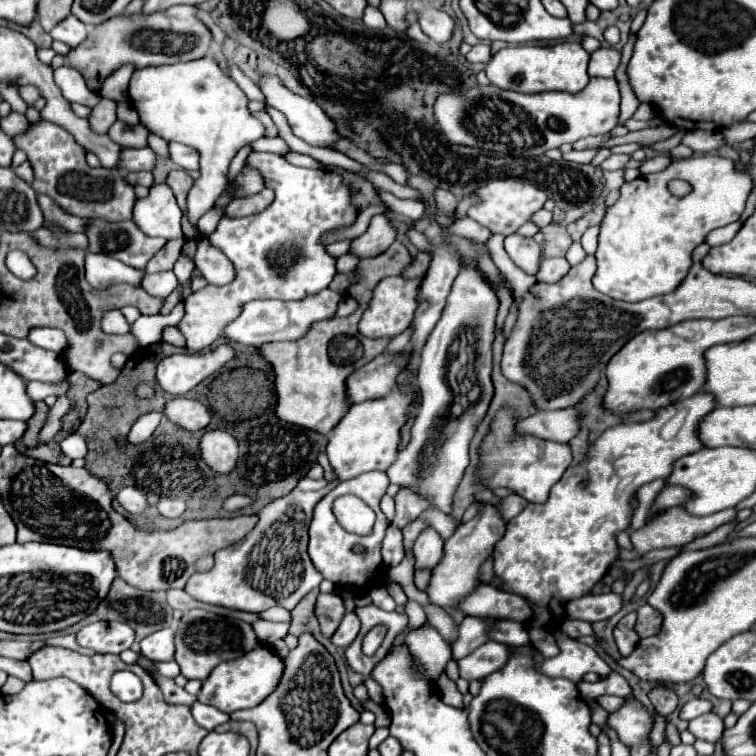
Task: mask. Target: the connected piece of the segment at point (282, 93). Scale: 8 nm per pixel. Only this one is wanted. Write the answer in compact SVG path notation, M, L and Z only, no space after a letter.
M264 74L264 76L258 80L258 88L260 88L260 92L264 94L266 104L272 106L272 108L276 108L276 110L280 110L280 112L286 116L286 120L288 120L292 132L294 132L298 138L302 138L304 142L308 142L308 144L312 144L312 146L318 146L318 148L330 148L330 144L332 144L334 140L338 140L336 128L334 128L334 124L330 122L330 118L322 112L322 108L320 108L314 100L308 100L308 98L298 96L296 92L292 92L278 76L274 76L274 74Z

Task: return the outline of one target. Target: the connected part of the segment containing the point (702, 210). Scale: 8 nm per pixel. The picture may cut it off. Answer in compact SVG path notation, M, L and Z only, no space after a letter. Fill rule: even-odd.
M702 154L694 158L674 160L666 170L658 174L640 176L634 182L626 182L620 190L622 194L618 202L606 212L602 220L602 230L596 250L598 270L592 278L592 284L596 290L600 290L602 294L614 300L636 302L660 294L670 294L680 286L680 282L686 278L692 266L692 250L706 240L710 230L722 228L740 218L746 204L746 196L752 190L752 176L746 170L736 170L734 162L728 158L722 158L718 154ZM674 178L686 180L692 186L690 194L686 194L684 198L674 196L668 190L668 182Z

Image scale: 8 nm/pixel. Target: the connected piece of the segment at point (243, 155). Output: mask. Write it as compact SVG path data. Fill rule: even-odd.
M249 145L244 146L241 148L236 156L232 159L228 169L228 179L232 181L237 175L240 170L242 170L245 160L248 157L249 153L251 152L251 148Z

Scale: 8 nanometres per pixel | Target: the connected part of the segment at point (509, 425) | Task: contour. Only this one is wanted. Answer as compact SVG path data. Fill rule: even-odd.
M500 410L492 424L490 434L482 442L482 464L478 468L478 476L484 484L494 490L496 486L512 488L516 494L526 498L528 502L546 502L550 488L562 478L566 468L572 464L572 450L570 444L556 444L552 440L540 438L516 438L514 436L516 420L512 412Z

